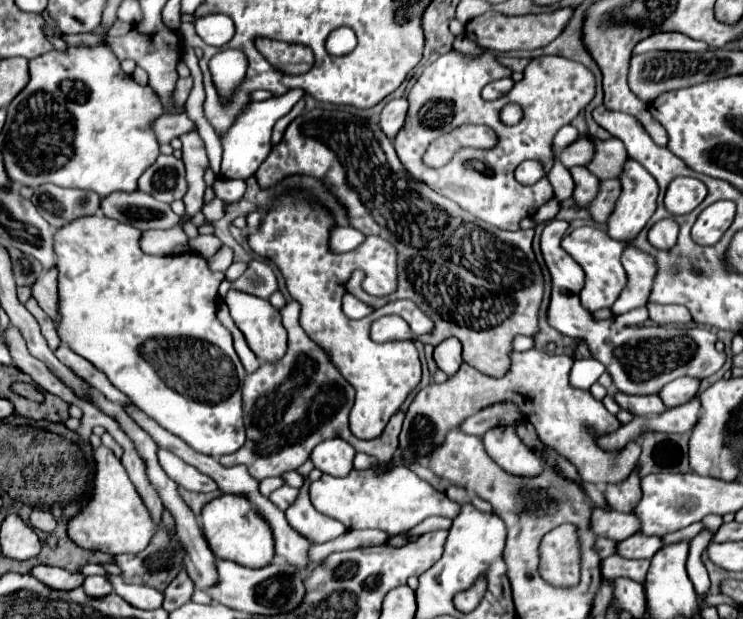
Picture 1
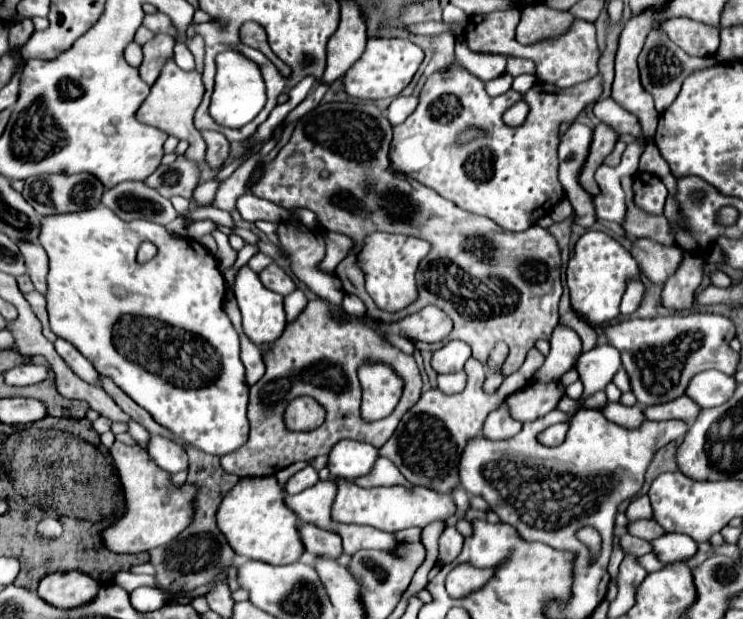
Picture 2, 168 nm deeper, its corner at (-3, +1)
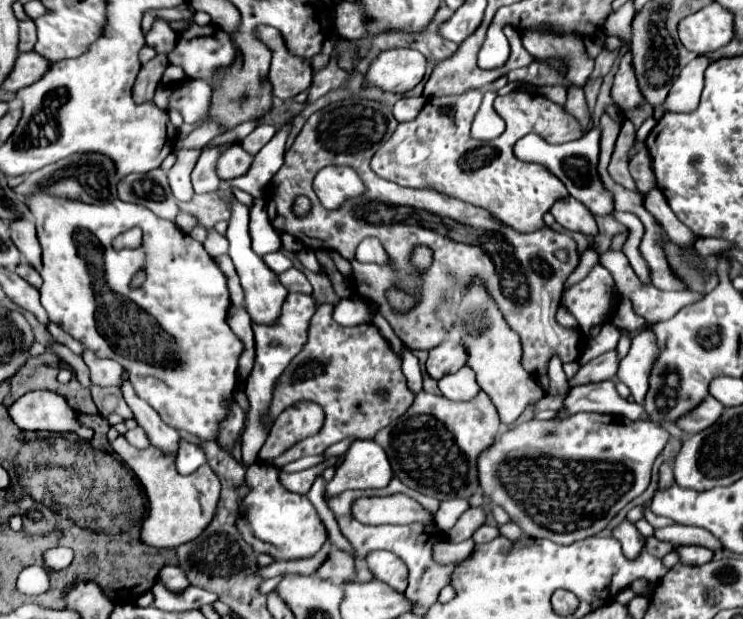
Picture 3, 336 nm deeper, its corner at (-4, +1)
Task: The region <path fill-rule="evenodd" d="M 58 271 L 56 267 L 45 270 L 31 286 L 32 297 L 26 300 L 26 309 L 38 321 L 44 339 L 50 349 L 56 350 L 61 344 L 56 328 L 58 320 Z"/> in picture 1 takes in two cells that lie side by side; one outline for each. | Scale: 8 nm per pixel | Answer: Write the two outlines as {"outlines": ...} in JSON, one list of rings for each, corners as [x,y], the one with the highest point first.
{"outlines":[[[[56,267],[45,270],[31,286],[32,297],[35,297],[39,307],[50,316],[54,322],[58,320],[58,271]]],[[[30,297],[26,300],[25,306],[26,309],[32,313],[35,320],[38,321],[39,329],[41,329],[42,335],[47,341],[47,345],[50,346],[50,349],[56,350],[61,344],[60,337],[58,337],[56,322],[44,313],[39,307],[38,302],[36,302],[35,297]]]]}

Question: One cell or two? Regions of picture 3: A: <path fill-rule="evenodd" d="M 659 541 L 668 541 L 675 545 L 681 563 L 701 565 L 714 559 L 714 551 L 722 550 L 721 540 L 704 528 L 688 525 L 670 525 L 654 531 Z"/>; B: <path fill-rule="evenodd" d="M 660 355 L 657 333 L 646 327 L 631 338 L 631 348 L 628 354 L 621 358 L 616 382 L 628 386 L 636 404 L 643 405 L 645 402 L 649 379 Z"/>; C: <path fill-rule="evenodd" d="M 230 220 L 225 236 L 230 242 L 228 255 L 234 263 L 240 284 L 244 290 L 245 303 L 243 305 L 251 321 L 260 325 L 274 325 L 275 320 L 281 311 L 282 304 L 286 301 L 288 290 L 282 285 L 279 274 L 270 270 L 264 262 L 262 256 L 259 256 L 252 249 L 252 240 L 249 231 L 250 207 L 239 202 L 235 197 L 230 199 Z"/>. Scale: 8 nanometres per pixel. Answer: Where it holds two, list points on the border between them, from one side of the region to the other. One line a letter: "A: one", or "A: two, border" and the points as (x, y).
A: two, border (675, 547), (682, 544), (699, 544), (713, 551)
B: one
C: one

